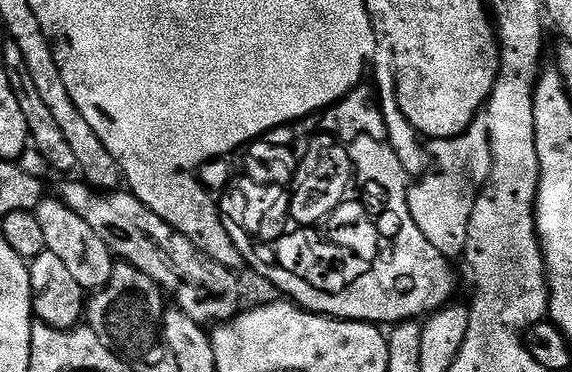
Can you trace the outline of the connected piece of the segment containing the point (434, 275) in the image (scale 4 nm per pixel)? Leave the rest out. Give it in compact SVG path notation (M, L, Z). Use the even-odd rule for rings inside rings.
M374 143L351 144L351 154L356 158L356 167L360 167L360 175L364 179L376 179L374 191L378 197L384 199L384 208L394 218L400 219L400 239L393 241L390 255L396 259L400 255L397 267L379 265L373 274L360 277L354 283L346 285L348 281L342 277L324 275L324 283L336 291L332 299L328 295L304 295L308 287L296 287L300 291L300 299L308 299L305 311L315 311L318 315L326 315L334 319L346 319L353 323L374 323L377 325L399 325L409 321L420 321L447 307L453 298L452 290L456 287L456 279L452 276L453 264L422 237L418 225L414 225L414 217L410 217L408 208L408 189L410 178L404 172L404 163L399 159L397 148L390 146L387 150L376 148Z

